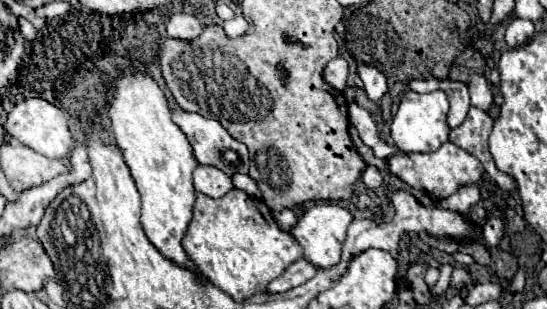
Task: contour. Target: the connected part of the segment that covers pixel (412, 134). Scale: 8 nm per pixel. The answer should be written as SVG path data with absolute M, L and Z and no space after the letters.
M406 91L400 99L398 113L394 115L394 121L390 125L392 143L404 153L436 151L442 143L448 141L450 127L446 123L446 115L448 115L448 97L444 91L434 91L434 93L426 93L426 95Z

